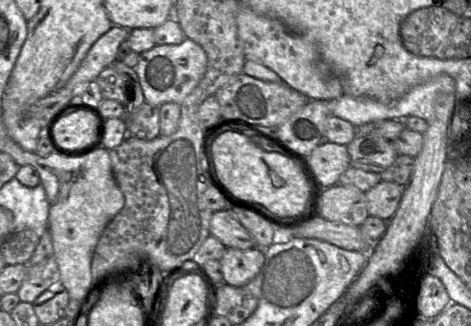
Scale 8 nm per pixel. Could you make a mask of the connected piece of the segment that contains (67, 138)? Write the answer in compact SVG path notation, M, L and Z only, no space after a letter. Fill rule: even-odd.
M76 111L62 117L54 126L57 143L75 149L91 143L96 134L96 117L88 111Z

